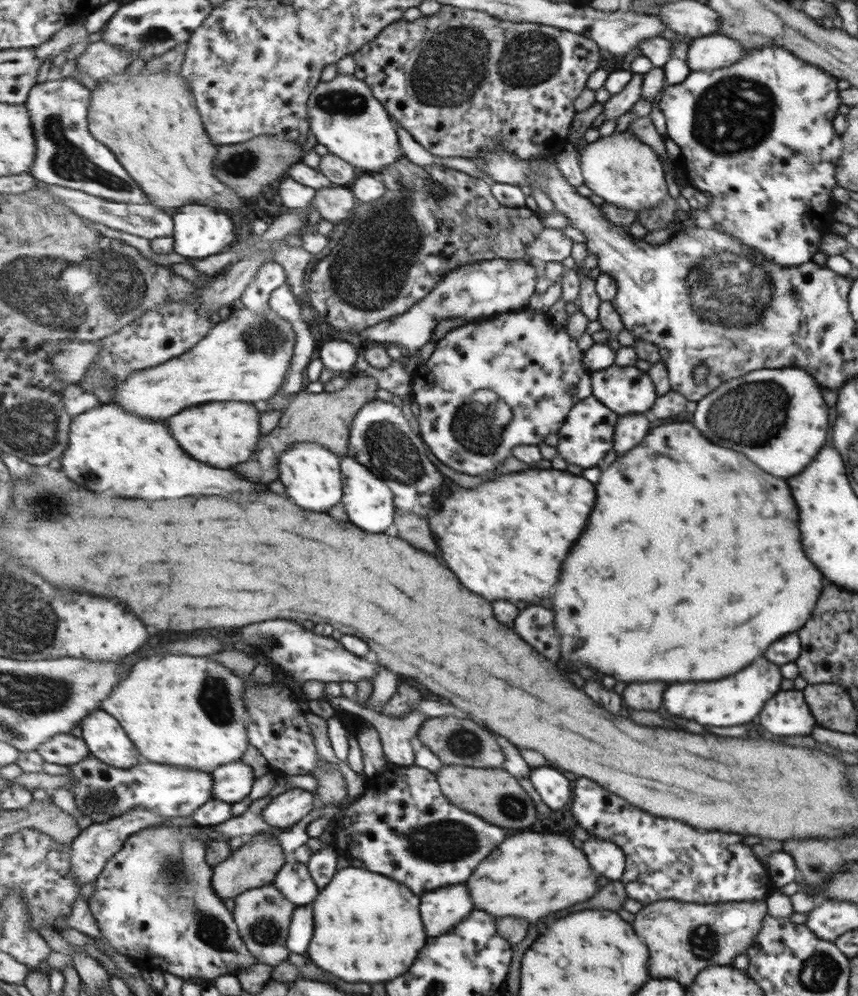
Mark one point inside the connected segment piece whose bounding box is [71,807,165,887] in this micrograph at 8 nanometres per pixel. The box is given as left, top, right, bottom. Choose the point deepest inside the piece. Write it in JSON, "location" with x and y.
{"location":[98,842]}

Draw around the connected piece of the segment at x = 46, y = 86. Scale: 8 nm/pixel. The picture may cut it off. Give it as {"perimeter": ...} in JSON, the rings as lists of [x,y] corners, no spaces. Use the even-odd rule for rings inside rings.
{"perimeter":[[[75,74],[54,81],[41,80],[32,88],[25,104],[32,112],[38,151],[29,174],[37,181],[82,190],[113,202],[152,204],[141,186],[121,166],[117,156],[93,136],[89,120],[91,101],[92,90],[79,83]]]}

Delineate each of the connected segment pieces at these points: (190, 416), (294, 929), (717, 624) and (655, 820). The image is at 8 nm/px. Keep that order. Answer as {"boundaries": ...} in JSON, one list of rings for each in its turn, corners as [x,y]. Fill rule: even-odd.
{"boundaries":[[[[211,402],[201,408],[189,408],[169,420],[173,424],[173,436],[181,440],[181,448],[193,452],[197,460],[217,468],[231,469],[241,462],[247,462],[259,450],[261,434],[261,412],[253,403]]],[[[312,904],[296,907],[290,926],[287,946],[291,952],[305,955],[315,930],[315,911]]],[[[681,422],[657,426],[653,428],[653,432],[649,430],[642,442],[631,451],[624,452],[609,465],[601,467],[596,483],[597,512],[593,512],[593,520],[589,520],[589,532],[585,532],[585,536],[581,536],[581,544],[573,548],[573,556],[569,556],[569,568],[565,568],[565,576],[561,576],[561,584],[557,584],[557,596],[553,600],[556,627],[562,640],[563,660],[569,666],[577,670],[585,666],[589,670],[613,676],[615,680],[621,678],[621,682],[719,680],[741,670],[743,666],[759,658],[771,642],[799,631],[807,622],[815,606],[815,600],[822,591],[823,576],[805,558],[805,552],[801,550],[797,530],[797,508],[791,500],[787,484],[781,478],[765,474],[741,452],[707,442],[700,429],[693,424]]],[[[579,778],[573,792],[571,810],[585,832],[601,836],[601,840],[609,840],[624,851],[625,867],[620,881],[626,896],[637,902],[740,903],[765,898],[769,890],[774,891],[767,870],[755,860],[751,848],[741,844],[737,834],[701,832],[671,818],[651,816],[587,778]]]]}

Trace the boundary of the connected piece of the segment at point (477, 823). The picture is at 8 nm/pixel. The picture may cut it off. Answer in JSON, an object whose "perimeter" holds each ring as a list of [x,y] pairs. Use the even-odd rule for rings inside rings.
{"perimeter":[[[389,763],[383,773],[372,776],[371,782],[366,782],[365,791],[356,801],[339,812],[334,821],[331,842],[362,861],[371,872],[393,876],[413,888],[413,892],[425,894],[437,888],[467,882],[477,866],[499,846],[499,842],[507,838],[507,830],[499,826],[451,804],[441,792],[438,776],[427,768]]]}

